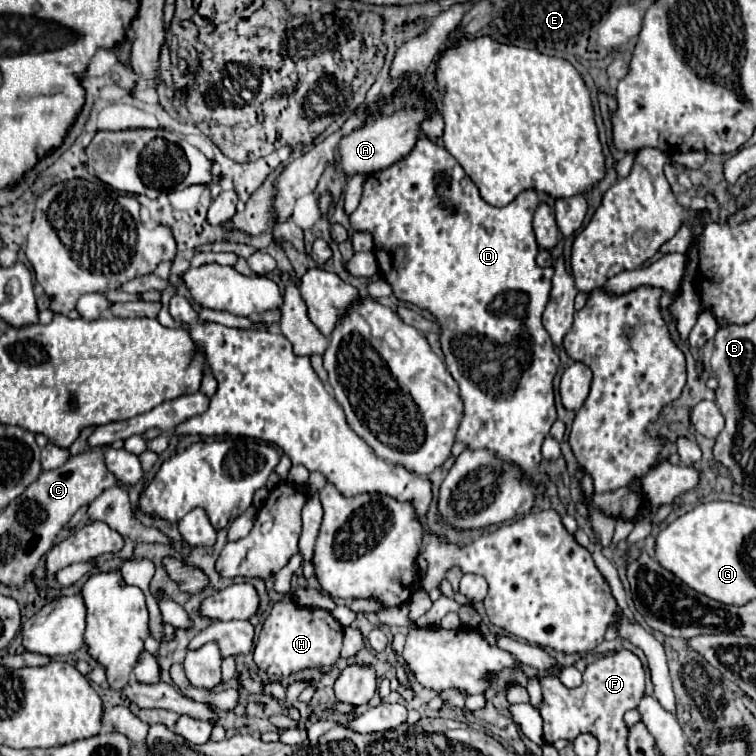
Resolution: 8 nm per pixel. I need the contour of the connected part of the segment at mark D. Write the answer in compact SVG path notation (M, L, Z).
M421 136L415 142L415 148L405 158L401 158L395 164L391 164L389 168L379 170L379 172L373 172L373 174L369 174L365 178L361 202L359 202L357 210L349 216L353 230L365 230L365 232L353 232L351 234L353 250L355 252L371 250L373 248L373 240L375 240L375 248L373 250L375 250L377 262L379 262L379 272L393 286L393 294L399 300L405 300L409 304L415 304L415 306L423 308L423 310L429 310L435 318L439 318L439 324L443 328L439 340L441 340L441 346L443 346L445 364L447 364L451 376L455 378L455 382L459 384L459 396L461 396L461 400L465 404L463 418L461 418L461 424L457 428L455 440L457 442L463 442L471 450L475 450L475 448L491 450L497 458L515 464L525 478L529 478L531 472L539 466L539 462L541 462L541 444L543 444L543 440L545 440L551 424L557 420L555 400L553 400L553 378L555 378L557 368L559 368L559 356L557 356L557 350L553 348L553 342L551 342L547 330L541 324L541 314L543 314L543 310L547 306L549 292L551 292L553 268L541 268L535 262L535 256L539 252L539 246L537 246L535 234L531 230L531 220L533 220L533 214L535 214L535 208L537 206L539 206L539 198L537 198L537 192L535 190L523 190L511 204L507 204L503 208L497 208L497 206L487 204L479 196L479 190L473 184L473 180L459 166L459 162L443 146L431 142L427 136Z

